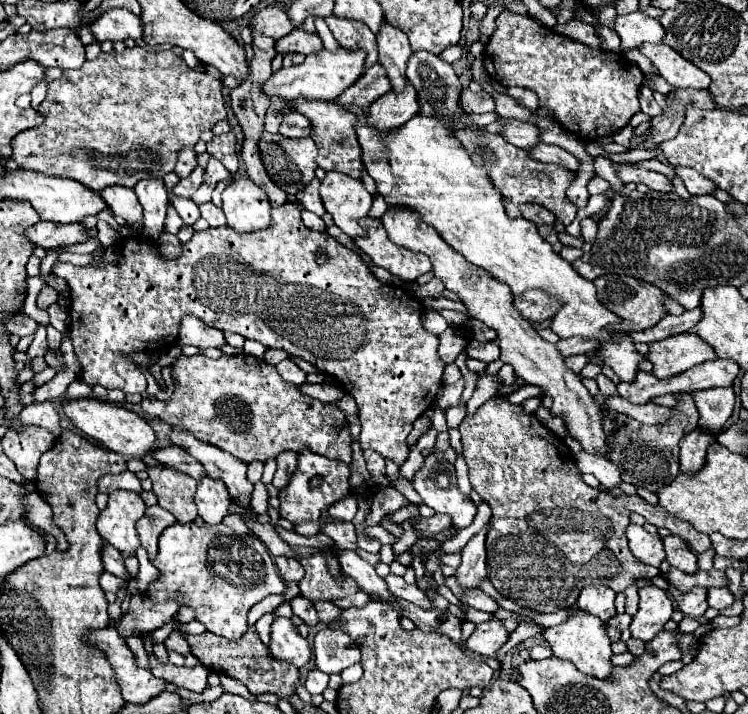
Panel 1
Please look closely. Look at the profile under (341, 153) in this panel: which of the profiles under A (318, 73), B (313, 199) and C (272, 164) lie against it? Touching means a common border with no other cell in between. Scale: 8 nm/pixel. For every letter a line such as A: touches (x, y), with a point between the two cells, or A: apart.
A: touches (312, 99)
B: apart
C: touches (317, 149)

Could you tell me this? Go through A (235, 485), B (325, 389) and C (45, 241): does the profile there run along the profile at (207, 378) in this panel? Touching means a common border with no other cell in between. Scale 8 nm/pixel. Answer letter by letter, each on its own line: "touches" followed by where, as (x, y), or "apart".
A: touches (211, 444)
B: touches (311, 396)
C: apart

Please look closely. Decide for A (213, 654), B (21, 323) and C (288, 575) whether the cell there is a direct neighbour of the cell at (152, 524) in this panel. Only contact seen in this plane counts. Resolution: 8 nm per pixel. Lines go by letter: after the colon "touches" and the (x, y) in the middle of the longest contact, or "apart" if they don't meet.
A: apart
B: apart
C: apart

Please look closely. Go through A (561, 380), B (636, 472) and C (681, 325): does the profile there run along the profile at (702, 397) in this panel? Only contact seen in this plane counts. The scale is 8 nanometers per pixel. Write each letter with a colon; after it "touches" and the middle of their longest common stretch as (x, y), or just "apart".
A: apart
B: touches (696, 409)
C: apart

